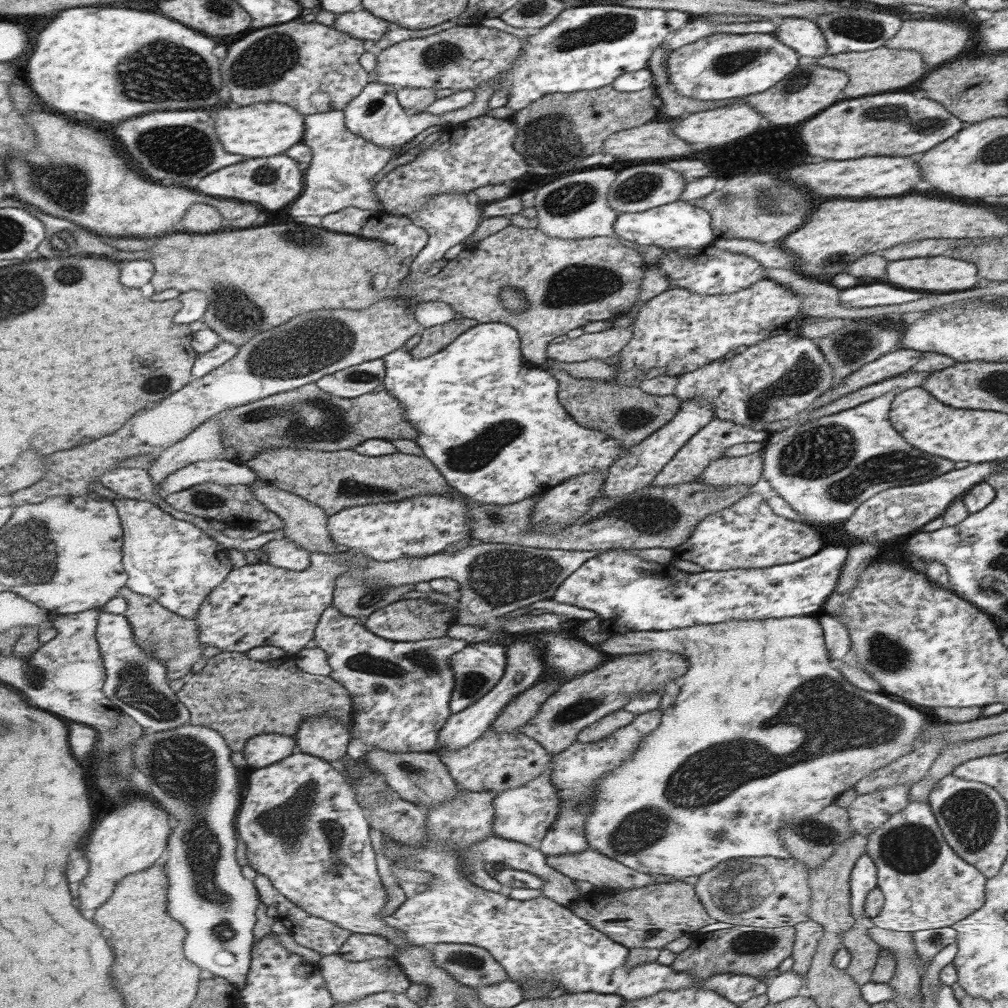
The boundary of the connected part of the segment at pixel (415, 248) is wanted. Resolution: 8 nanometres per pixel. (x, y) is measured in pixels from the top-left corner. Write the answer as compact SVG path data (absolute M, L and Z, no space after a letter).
M378 212L364 223L360 237L386 242L404 258L416 256L428 242L428 232L408 216Z

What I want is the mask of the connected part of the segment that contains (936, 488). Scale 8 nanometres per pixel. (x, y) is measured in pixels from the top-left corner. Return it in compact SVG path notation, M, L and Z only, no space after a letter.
M970 463L969 466L933 478L932 480L907 487L894 487L870 497L870 500L862 502L853 516L844 522L844 530L851 536L860 538L860 544L852 545L848 549L848 557L837 588L828 600L822 605L821 614L838 616L841 614L842 605L852 591L852 584L856 585L858 575L864 571L872 561L880 556L880 548L893 538L913 534L922 528L930 520L938 518L941 514L966 490L985 482L994 472L1000 470L1000 463Z

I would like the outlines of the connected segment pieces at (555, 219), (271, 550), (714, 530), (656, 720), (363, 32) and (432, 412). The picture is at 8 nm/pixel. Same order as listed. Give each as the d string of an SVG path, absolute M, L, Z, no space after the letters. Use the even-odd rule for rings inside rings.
M592 168L582 170L570 176L564 176L556 182L550 182L538 190L533 207L536 208L537 227L540 231L559 239L592 238L610 236L619 239L621 244L638 251L639 244L618 238L614 231L614 222L619 213L612 210L607 202L608 190L617 178L618 170L612 168Z
M290 538L271 540L264 546L264 551L270 556L269 562L274 566L288 570L308 570L312 566L310 550L292 542Z
M753 492L730 507L712 513L697 524L690 538L673 549L675 560L700 564L703 570L754 569L795 563L820 552L822 538L805 522L782 518L768 506L762 495Z
M660 708L636 715L636 718L628 726L616 730L608 738L602 738L598 742L575 741L566 751L553 756L552 776L550 777L558 789L558 797L561 800L560 814L558 814L557 822L554 822L549 832L546 833L544 840L537 845L542 854L545 856L580 854L580 852L591 848L586 840L586 817L590 816L588 811L592 809L594 802L588 800L594 800L594 795L596 795L594 787L596 787L598 779L627 760L631 756L631 752L640 746L642 737L646 737L646 734L652 733L652 730L658 728L661 718L662 710Z
M364 8L360 11L339 15L334 24L338 30L347 32L354 38L359 38L363 41L380 39L391 25L387 20L374 16Z
M478 323L474 328L462 333L457 340L450 343L445 349L432 356L418 359L408 352L406 346L402 346L402 348L398 348L398 350L394 350L393 353L384 357L386 380L383 388L388 390L394 398L398 398L398 402L402 402L405 420L418 430L418 439L415 441L422 448L423 456L429 458L429 462L433 462L434 466L437 466L446 483L449 483L451 487L454 487L469 499L474 499L474 501L480 503L507 505L520 502L532 495L546 493L568 478L578 477L580 474L588 474L588 472L596 472L596 470L606 472L610 465L614 465L614 462L627 452L626 447L622 447L622 443L618 439L610 437L604 431L588 429L588 427L576 422L569 411L562 406L559 397L560 383L557 378L544 376L544 372L540 372L540 376L526 376L532 370L532 366L530 366L530 362L524 360L525 355L520 354L521 338L518 338L518 333L516 328L510 326L509 323Z

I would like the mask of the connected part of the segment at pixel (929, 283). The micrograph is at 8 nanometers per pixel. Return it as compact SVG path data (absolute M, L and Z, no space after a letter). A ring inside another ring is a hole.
M934 256L934 258L908 258L896 260L886 265L886 279L889 285L902 289L925 292L959 292L974 288L978 282L978 272L972 262Z

